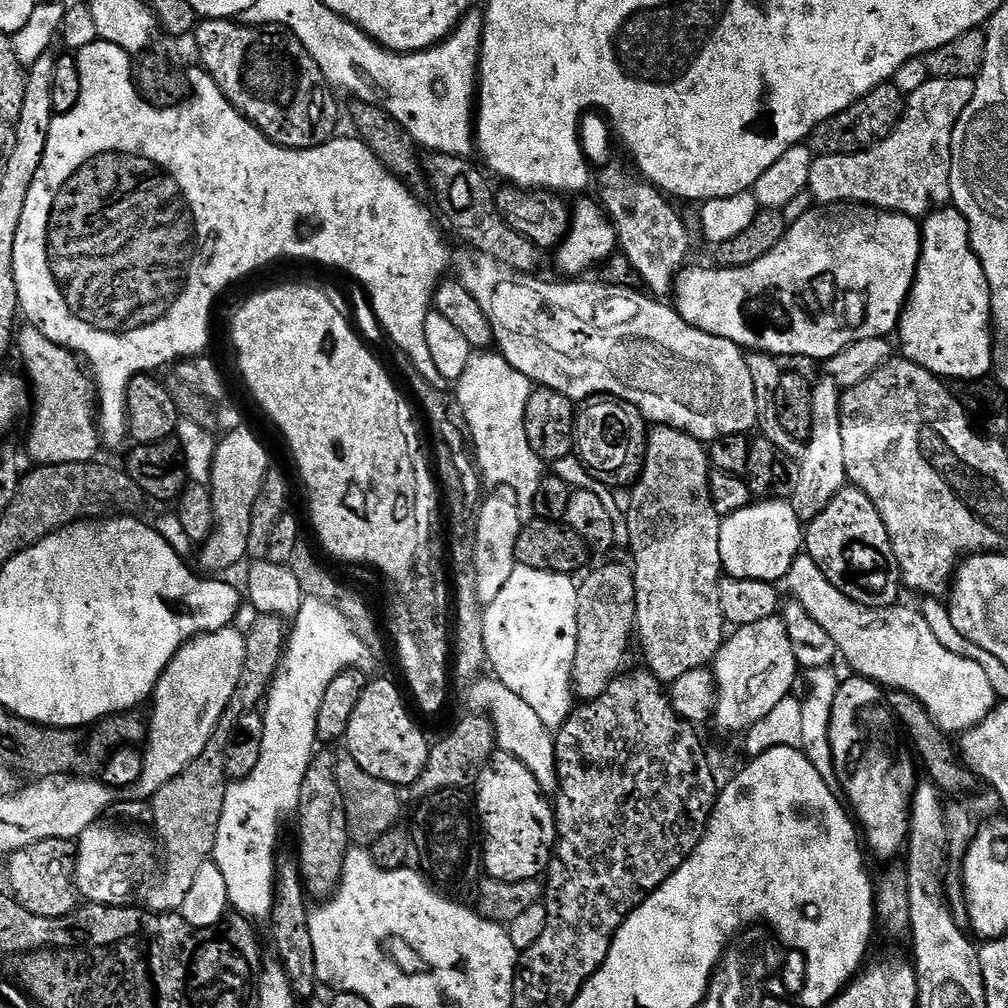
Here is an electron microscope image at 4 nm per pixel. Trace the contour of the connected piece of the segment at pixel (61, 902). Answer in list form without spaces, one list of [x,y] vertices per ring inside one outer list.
[[[50,838],[34,842],[22,850],[11,853],[8,860],[8,884],[11,895],[30,914],[62,920],[73,915],[78,907],[75,876],[77,845],[71,840]]]

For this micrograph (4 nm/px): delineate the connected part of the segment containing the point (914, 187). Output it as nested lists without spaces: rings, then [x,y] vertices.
[[[929,78],[907,97],[904,117],[882,142],[851,156],[818,156],[810,166],[808,191],[820,206],[866,204],[883,212],[900,212],[903,216],[923,218],[943,208],[952,199],[952,139],[954,126],[962,118],[962,110],[974,98],[975,79]]]

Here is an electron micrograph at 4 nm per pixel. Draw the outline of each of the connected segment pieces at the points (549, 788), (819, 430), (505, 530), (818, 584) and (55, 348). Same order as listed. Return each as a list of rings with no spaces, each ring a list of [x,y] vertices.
[[[494,676],[480,677],[466,693],[469,708],[476,714],[487,714],[495,726],[496,742],[499,751],[509,753],[512,757],[527,766],[535,776],[545,795],[559,791],[556,764],[556,742],[553,731],[550,731],[526,700],[506,688]]]
[[[830,379],[821,380],[821,384],[817,383],[812,390],[812,401],[814,402],[812,429],[810,430],[810,438],[806,442],[803,457],[799,461],[798,490],[794,490],[791,499],[795,514],[803,522],[811,522],[814,518],[818,518],[818,514],[822,514],[822,510],[826,510],[826,506],[830,506],[832,499],[849,483],[846,474],[846,454],[842,450],[842,422],[840,421],[842,389]]]
[[[499,488],[488,495],[490,496],[481,506],[480,512],[476,514],[475,532],[476,592],[484,607],[497,598],[517,566],[517,538],[523,528],[515,491]]]
[[[800,554],[790,566],[786,577],[786,585],[792,591],[791,599],[801,604],[802,608],[814,618],[818,625],[822,626],[834,640],[837,653],[846,663],[852,667],[851,671],[858,676],[864,676],[867,680],[874,680],[877,684],[888,690],[905,692],[918,702],[934,718],[934,722],[947,734],[963,734],[974,726],[978,726],[991,714],[992,709],[998,703],[998,697],[994,686],[990,686],[990,678],[986,678],[986,670],[978,666],[978,662],[964,660],[958,654],[948,652],[938,638],[934,638],[934,630],[926,622],[926,618],[913,608],[867,608],[842,594],[832,585],[830,578],[822,574],[818,562],[807,554]]]
[[[24,326],[18,332],[18,352],[20,348],[20,360],[24,363],[23,371],[26,373],[27,383],[30,385],[30,417],[32,416],[32,425],[28,428],[28,444],[26,443],[26,451],[33,465],[41,464],[86,464],[97,459],[96,456],[102,452],[102,437],[100,435],[100,426],[98,423],[98,397],[94,387],[94,381],[86,371],[85,365],[82,363],[81,357],[77,356],[71,348],[63,348],[46,338],[46,334],[40,332],[38,328]]]

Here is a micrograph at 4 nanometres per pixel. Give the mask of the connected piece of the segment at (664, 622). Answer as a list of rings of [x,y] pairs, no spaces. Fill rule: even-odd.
[[[656,426],[648,433],[648,445],[644,455],[644,469],[640,471],[640,479],[631,485],[632,497],[626,502],[626,519],[629,526],[628,548],[632,552],[631,567],[634,569],[634,594],[636,595],[636,626],[635,635],[638,637],[638,644],[644,647],[644,660],[647,671],[653,676],[657,676],[660,683],[670,686],[682,674],[687,674],[692,670],[698,670],[711,665],[715,661],[718,650],[726,639],[726,621],[722,614],[722,602],[718,602],[718,590],[722,579],[723,560],[721,558],[720,546],[723,531],[723,517],[717,514],[714,509],[714,502],[710,498],[710,461],[708,458],[708,448],[699,440],[695,440],[689,432],[684,432],[681,428],[670,428],[667,426]]]

